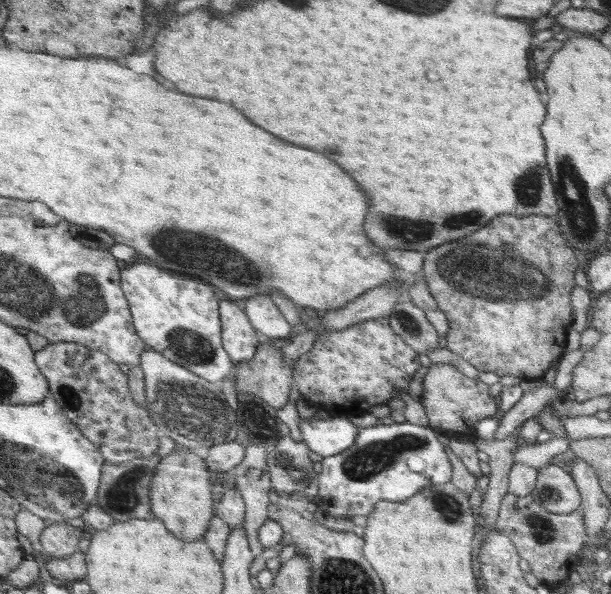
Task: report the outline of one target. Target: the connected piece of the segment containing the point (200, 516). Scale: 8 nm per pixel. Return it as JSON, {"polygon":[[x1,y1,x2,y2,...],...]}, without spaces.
{"polygon":[[178,445,171,454,162,457,156,464,156,472,148,488,152,517,162,520,176,538,182,538,186,542,204,539,210,518,214,516,208,469,195,452]]}

